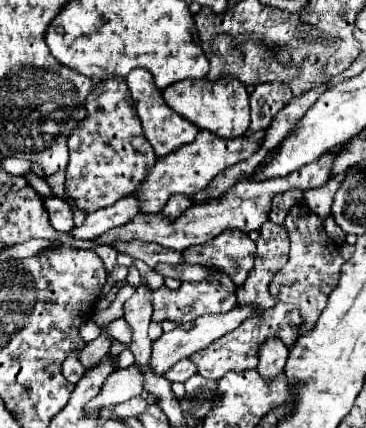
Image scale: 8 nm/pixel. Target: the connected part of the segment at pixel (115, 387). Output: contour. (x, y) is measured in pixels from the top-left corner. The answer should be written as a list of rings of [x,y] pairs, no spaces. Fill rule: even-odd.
[[[137,364],[129,366],[129,368],[119,368],[115,370],[107,382],[103,384],[101,392],[87,402],[85,412],[99,412],[107,406],[115,406],[121,404],[133,396],[139,396],[143,392],[143,374],[141,368]]]

